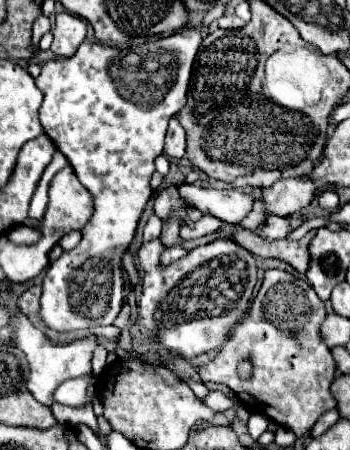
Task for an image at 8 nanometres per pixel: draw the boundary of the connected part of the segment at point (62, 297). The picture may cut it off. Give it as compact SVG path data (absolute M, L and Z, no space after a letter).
M185 28L181 32L175 32L167 38L159 38L159 40L153 40L153 42L147 42L147 44L141 44L141 46L135 46L135 48L129 48L129 50L123 50L123 48L111 48L111 46L103 46L103 44L89 44L89 42L83 42L79 46L79 50L69 56L69 58L57 58L57 60L51 60L51 62L45 62L41 66L41 74L35 78L35 84L37 88L43 92L43 104L39 108L39 118L41 118L41 126L45 130L45 134L55 142L55 146L67 156L69 164L73 166L79 182L95 196L95 212L91 216L91 220L81 228L83 232L83 244L79 244L77 248L69 250L69 252L63 252L55 262L49 264L47 268L47 274L43 278L43 294L41 294L41 318L43 322L51 328L51 330L57 330L57 332L71 332L71 330L81 330L81 328L95 328L95 326L105 326L105 324L113 324L113 320L117 318L117 314L121 312L121 304L123 304L123 276L121 276L121 260L123 260L123 254L129 246L129 242L133 240L135 236L135 228L137 228L137 222L139 222L139 216L143 212L143 208L147 206L153 190L149 186L149 178L151 174L155 172L155 166L153 166L153 160L163 152L163 138L165 138L165 132L167 132L167 122L171 116L175 116L187 102L187 86L189 86L189 76L191 76L191 66L193 66L193 60L195 60L195 54L197 54L197 48L201 44L201 34L195 30L195 28Z

